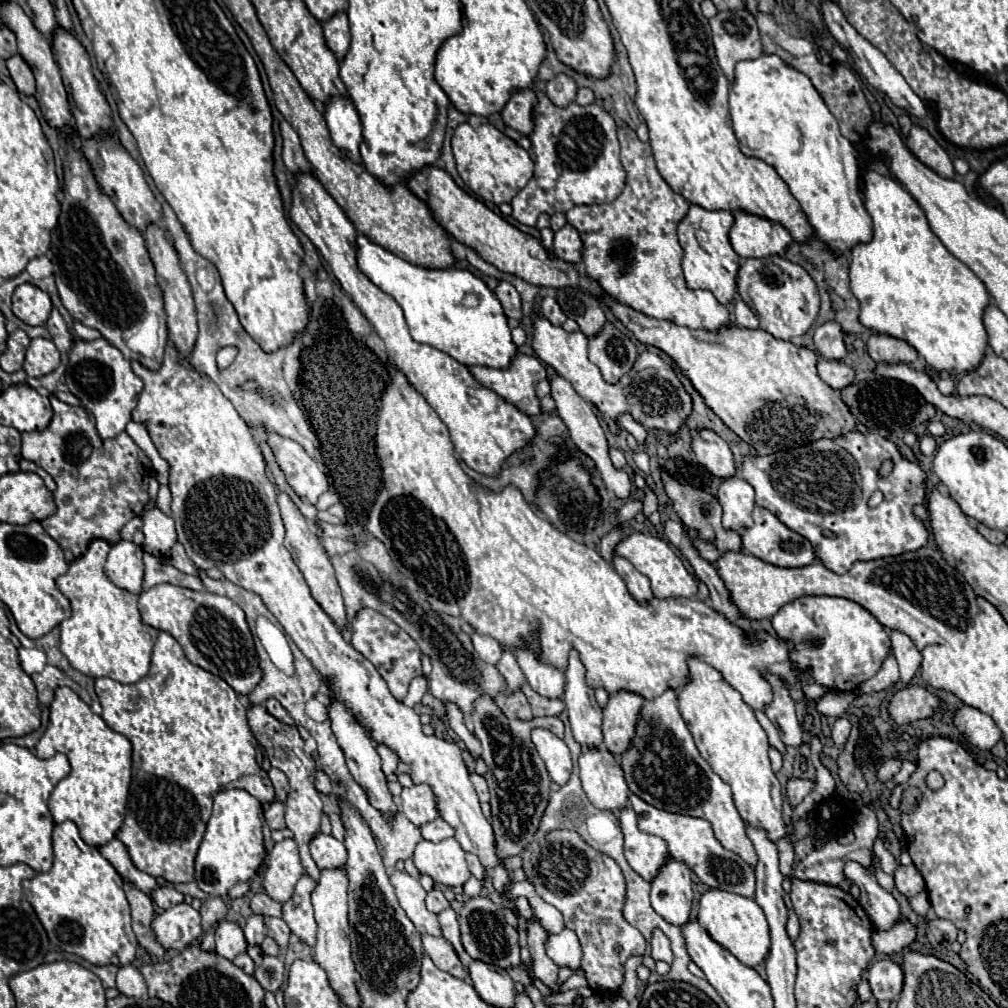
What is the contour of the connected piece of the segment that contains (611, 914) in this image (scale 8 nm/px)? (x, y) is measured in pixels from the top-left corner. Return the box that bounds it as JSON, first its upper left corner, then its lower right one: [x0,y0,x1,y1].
[522,830,646,994]

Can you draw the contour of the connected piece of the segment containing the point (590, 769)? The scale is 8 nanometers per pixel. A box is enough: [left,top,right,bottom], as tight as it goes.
[580,748,628,812]

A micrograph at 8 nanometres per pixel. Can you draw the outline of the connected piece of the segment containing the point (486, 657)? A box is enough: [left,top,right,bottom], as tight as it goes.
[472,632,502,664]

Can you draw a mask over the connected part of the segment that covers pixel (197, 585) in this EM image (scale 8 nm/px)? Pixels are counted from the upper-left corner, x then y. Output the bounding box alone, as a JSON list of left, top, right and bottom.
[144,554,204,590]

